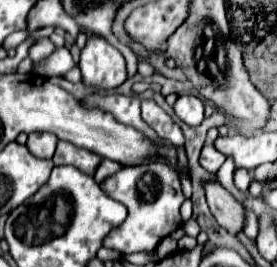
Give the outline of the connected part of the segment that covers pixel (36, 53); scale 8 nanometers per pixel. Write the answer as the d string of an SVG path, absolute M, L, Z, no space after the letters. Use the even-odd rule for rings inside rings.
M42 38L42 40L38 40L38 42L30 48L30 58L32 58L34 62L40 62L42 58L50 56L52 52L54 52L54 44L52 44L48 38Z

